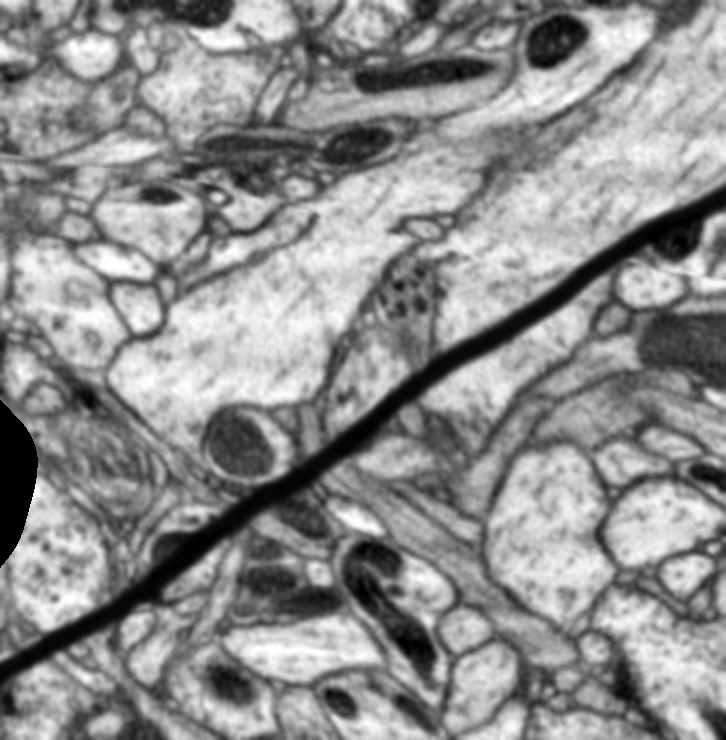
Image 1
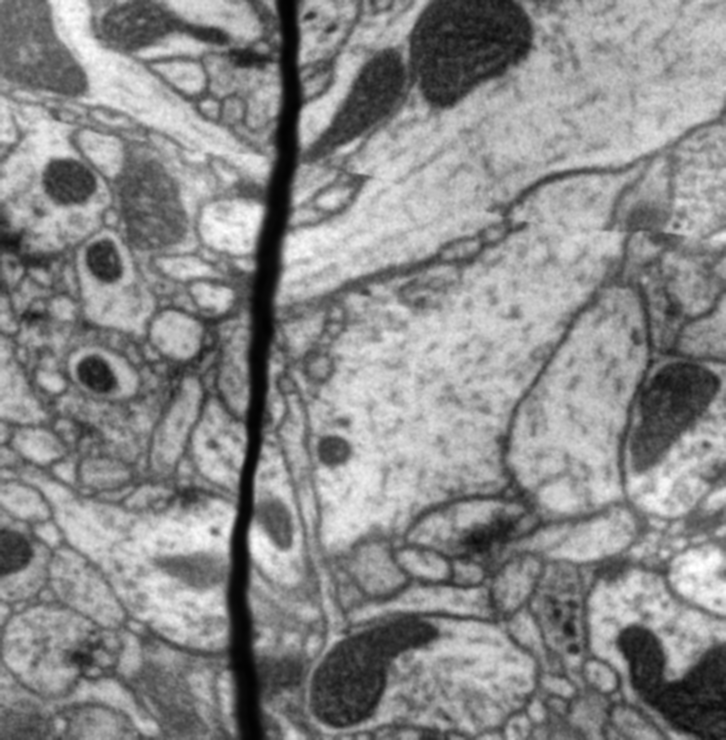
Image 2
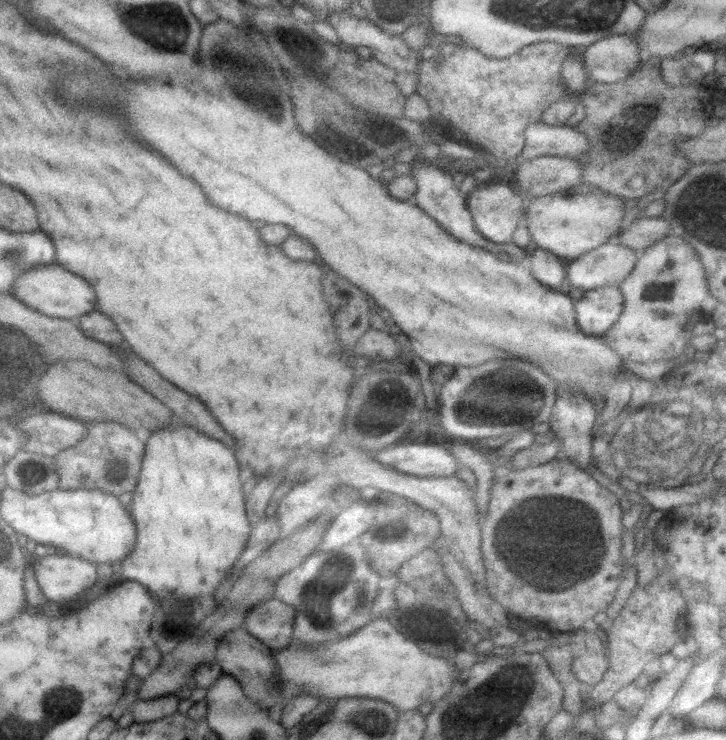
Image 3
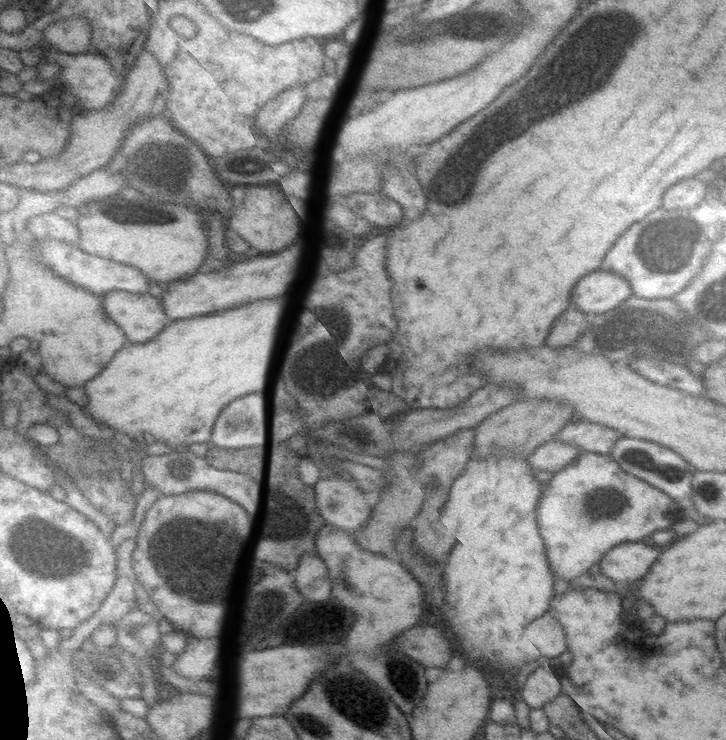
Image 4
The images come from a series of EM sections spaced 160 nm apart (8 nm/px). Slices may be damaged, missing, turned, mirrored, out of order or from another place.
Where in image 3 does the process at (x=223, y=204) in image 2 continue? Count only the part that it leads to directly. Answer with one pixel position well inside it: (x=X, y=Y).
(x=569, y=223)

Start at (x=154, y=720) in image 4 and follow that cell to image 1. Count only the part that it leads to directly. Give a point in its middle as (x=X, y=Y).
(x=149, y=660)

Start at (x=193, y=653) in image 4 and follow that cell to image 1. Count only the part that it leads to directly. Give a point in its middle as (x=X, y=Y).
(x=136, y=627)

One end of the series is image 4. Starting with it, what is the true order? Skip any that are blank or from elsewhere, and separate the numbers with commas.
4, 1, 3, 2

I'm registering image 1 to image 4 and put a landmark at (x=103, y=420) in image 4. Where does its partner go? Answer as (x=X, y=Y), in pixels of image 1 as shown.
(x=108, y=416)

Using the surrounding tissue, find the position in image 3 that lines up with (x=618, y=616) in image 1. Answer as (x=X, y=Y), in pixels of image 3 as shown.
(x=133, y=625)

